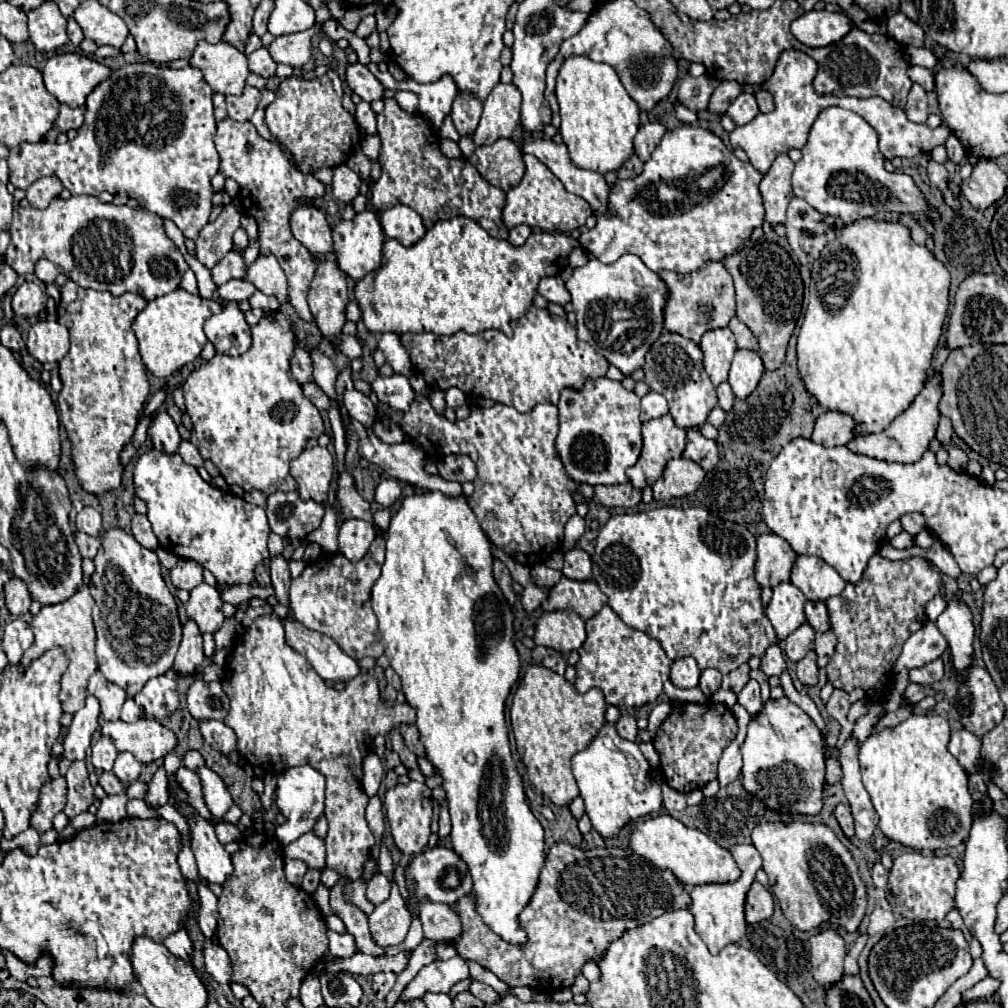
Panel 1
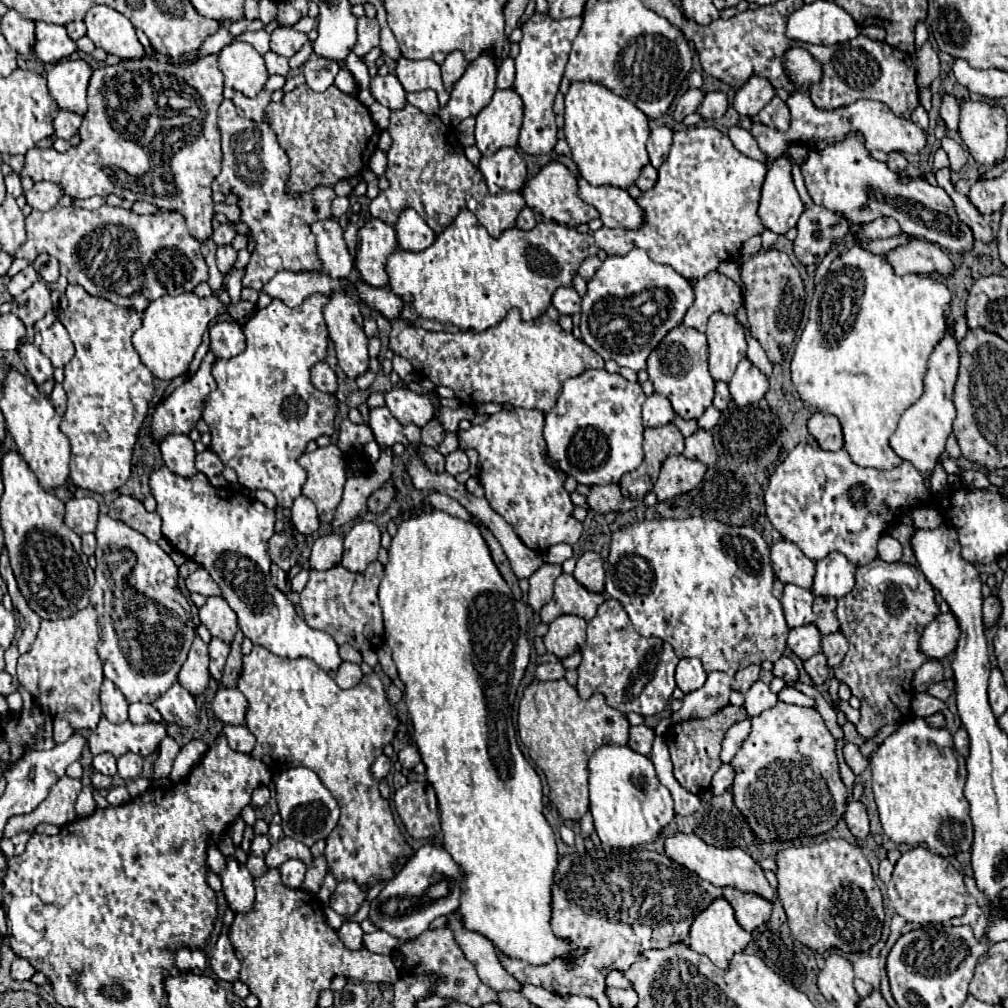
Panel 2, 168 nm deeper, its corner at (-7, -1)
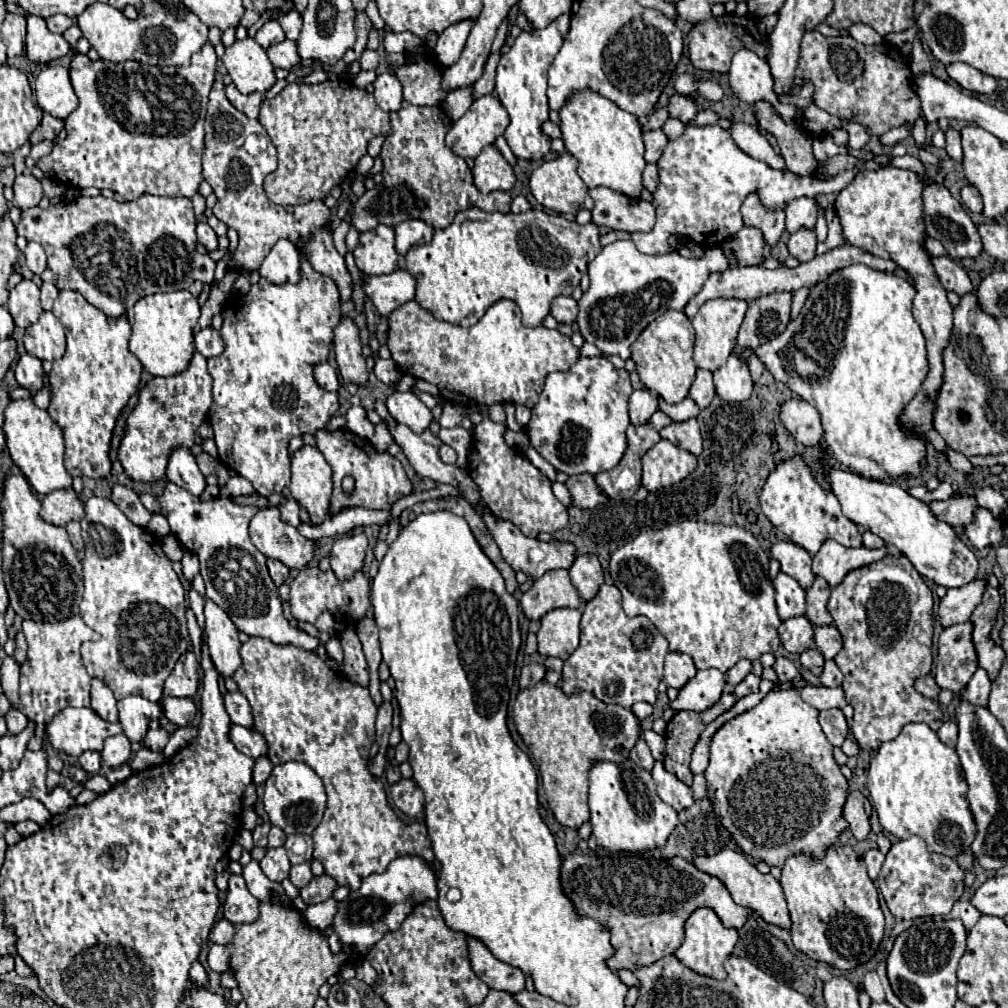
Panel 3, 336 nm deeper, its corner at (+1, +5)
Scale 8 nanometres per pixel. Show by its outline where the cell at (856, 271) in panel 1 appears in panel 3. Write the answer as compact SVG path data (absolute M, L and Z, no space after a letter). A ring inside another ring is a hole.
M848 265L844 269L838 269L836 273L830 273L824 281L818 281L812 289L810 289L810 295L800 311L800 315L788 323L786 331L780 333L776 339L760 345L756 351L752 349L746 349L740 357L746 359L748 355L756 353L762 363L770 369L770 373L786 383L796 395L800 395L804 401L808 401L810 405L814 405L820 415L822 415L822 427L824 427L824 441L828 443L828 447L832 449L834 457L838 463L858 471L860 475L864 475L866 479L886 479L886 477L900 477L904 473L910 473L910 475L918 475L920 473L920 463L924 461L924 453L926 453L926 447L922 443L922 439L908 439L906 433L900 429L898 425L898 415L902 411L902 407L918 393L926 373L928 373L928 361L926 361L926 341L924 341L924 335L912 315L912 301L916 297L916 287L908 281L908 279L902 279L902 277L896 277L894 273L886 273L886 271L878 271L878 269L870 269L870 267L864 267L864 265Z

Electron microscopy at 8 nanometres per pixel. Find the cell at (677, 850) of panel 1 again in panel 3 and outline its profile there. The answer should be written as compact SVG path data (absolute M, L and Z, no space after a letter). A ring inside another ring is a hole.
M724 847L720 853L708 857L694 857L692 863L708 873L708 875L714 875L718 877L730 891L732 899L738 903L738 905L746 905L750 907L752 911L756 911L766 923L772 923L772 925L778 925L778 927L790 927L790 917L788 917L788 907L786 907L786 899L784 899L784 893L782 893L782 887L780 883L772 877L772 875L762 875L740 851L736 849L730 849L730 847Z

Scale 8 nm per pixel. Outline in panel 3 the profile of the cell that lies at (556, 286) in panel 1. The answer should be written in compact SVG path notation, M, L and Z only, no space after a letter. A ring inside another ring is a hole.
M560 295L552 301L552 307L550 307L550 313L552 317L558 321L558 323L572 323L576 319L576 313L578 313L578 305L572 297L568 295Z

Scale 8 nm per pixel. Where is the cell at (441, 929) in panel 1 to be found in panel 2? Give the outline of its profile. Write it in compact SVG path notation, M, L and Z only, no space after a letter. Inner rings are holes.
M450 915L448 925L456 931L456 943L462 947L466 959L476 967L482 983L492 987L494 991L520 991L522 983L516 981L500 963L496 955L496 947L484 935L474 931L464 931L460 917Z

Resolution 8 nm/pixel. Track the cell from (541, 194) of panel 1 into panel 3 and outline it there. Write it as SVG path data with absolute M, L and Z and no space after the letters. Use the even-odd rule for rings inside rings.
M560 155L556 159L544 161L540 167L536 167L530 175L530 191L536 197L536 201L540 205L544 205L546 209L552 209L556 213L572 213L576 215L580 209L592 209L592 199L586 193L588 187L584 185L584 181L578 177L576 173L576 165L578 161L572 155Z

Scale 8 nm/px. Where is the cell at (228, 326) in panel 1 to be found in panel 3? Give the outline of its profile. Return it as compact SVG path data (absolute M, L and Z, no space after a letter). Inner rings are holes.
M212 327L200 329L194 335L194 345L196 345L196 351L202 353L206 359L216 357L216 355L220 355L224 351L224 339L220 337L220 331L216 331Z

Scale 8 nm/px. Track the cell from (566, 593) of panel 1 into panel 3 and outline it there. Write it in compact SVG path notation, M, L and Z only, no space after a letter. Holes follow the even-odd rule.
M554 569L534 581L534 587L520 599L520 607L528 619L540 619L552 609L582 605L580 593L572 585L566 569Z

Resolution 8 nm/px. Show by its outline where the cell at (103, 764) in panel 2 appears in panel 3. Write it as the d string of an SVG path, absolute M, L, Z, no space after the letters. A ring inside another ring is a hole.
M86 751L86 753L80 755L80 767L86 773L90 773L90 775L94 775L94 773L100 771L100 761L102 761L102 757L100 757L98 751Z

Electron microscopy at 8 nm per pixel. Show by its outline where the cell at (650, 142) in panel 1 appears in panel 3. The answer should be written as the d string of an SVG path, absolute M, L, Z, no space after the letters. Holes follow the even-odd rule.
M652 129L652 131L644 131L644 145L646 145L646 155L644 159L648 163L656 163L664 151L668 137L664 135L662 129Z

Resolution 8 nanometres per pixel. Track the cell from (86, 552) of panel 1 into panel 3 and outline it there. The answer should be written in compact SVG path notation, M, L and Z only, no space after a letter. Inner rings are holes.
M72 521L72 523L68 523L68 525L66 525L66 531L68 531L68 535L70 535L70 541L72 541L72 545L74 545L74 547L80 551L80 549L84 547L80 523L78 523L78 521Z

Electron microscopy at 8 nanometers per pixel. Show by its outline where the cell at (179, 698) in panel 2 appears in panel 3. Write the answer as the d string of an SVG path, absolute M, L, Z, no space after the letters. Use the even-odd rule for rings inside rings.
M164 697L164 717L178 727L186 727L196 717L196 705L188 697Z

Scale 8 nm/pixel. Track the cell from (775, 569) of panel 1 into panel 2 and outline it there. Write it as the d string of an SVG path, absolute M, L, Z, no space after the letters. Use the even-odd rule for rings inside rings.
M786 539L774 543L770 549L770 557L772 557L774 573L782 583L794 583L806 589L812 587L816 563L808 559L796 543Z

